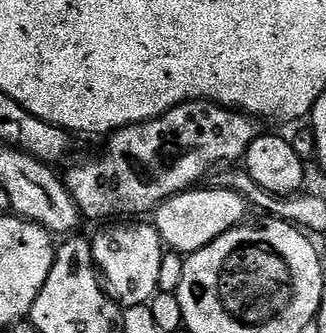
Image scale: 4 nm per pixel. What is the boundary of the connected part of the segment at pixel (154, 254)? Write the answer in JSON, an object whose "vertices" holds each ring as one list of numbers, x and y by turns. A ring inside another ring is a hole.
{"vertices":[[113,222,104,226,96,236,92,237,93,263,99,271,105,293,120,307,129,309,133,306,146,305,158,293,159,268,162,267,162,256,165,248,154,225,127,224,128,222]]}

